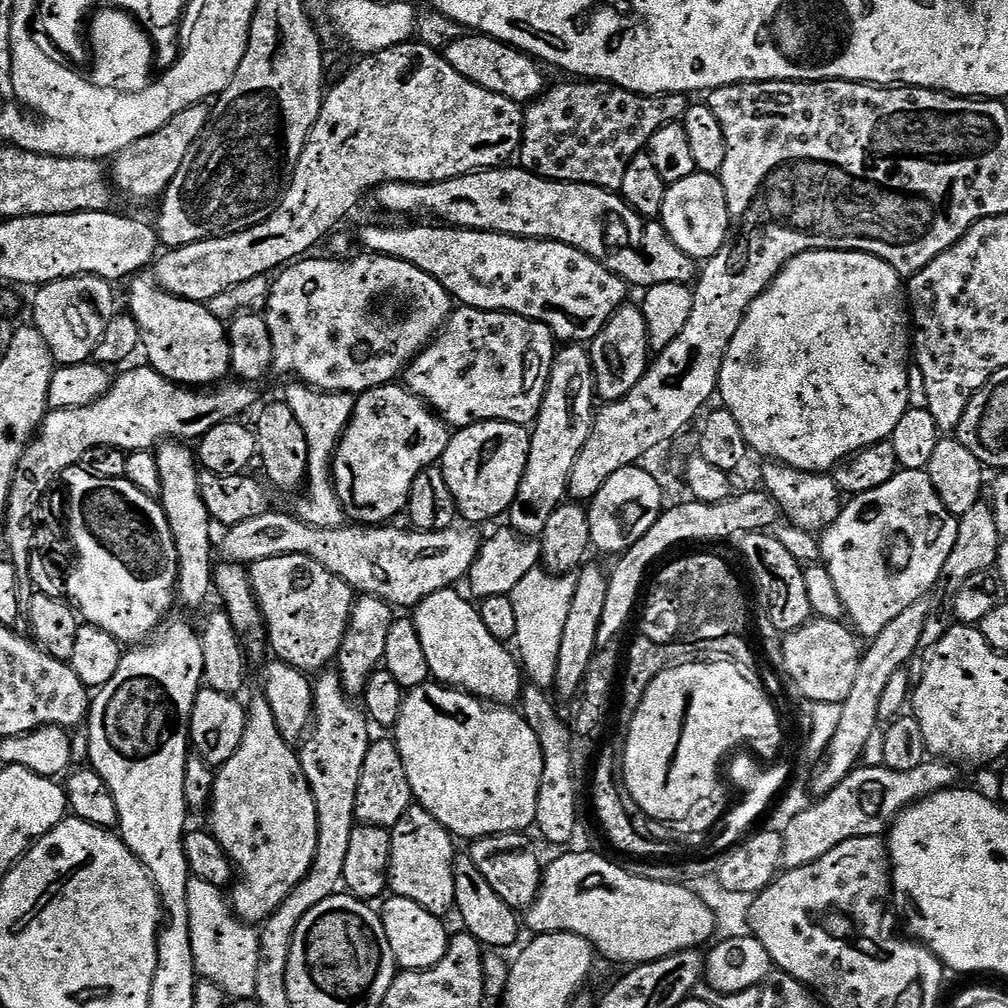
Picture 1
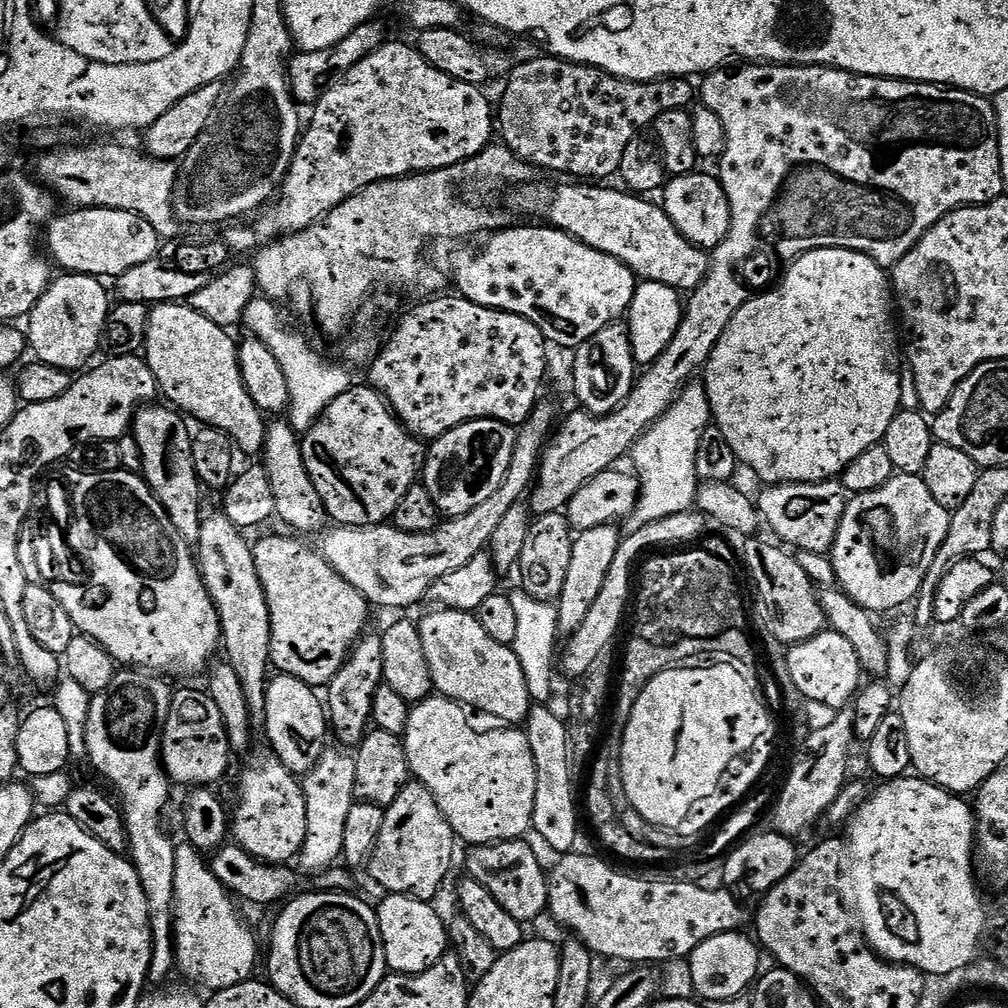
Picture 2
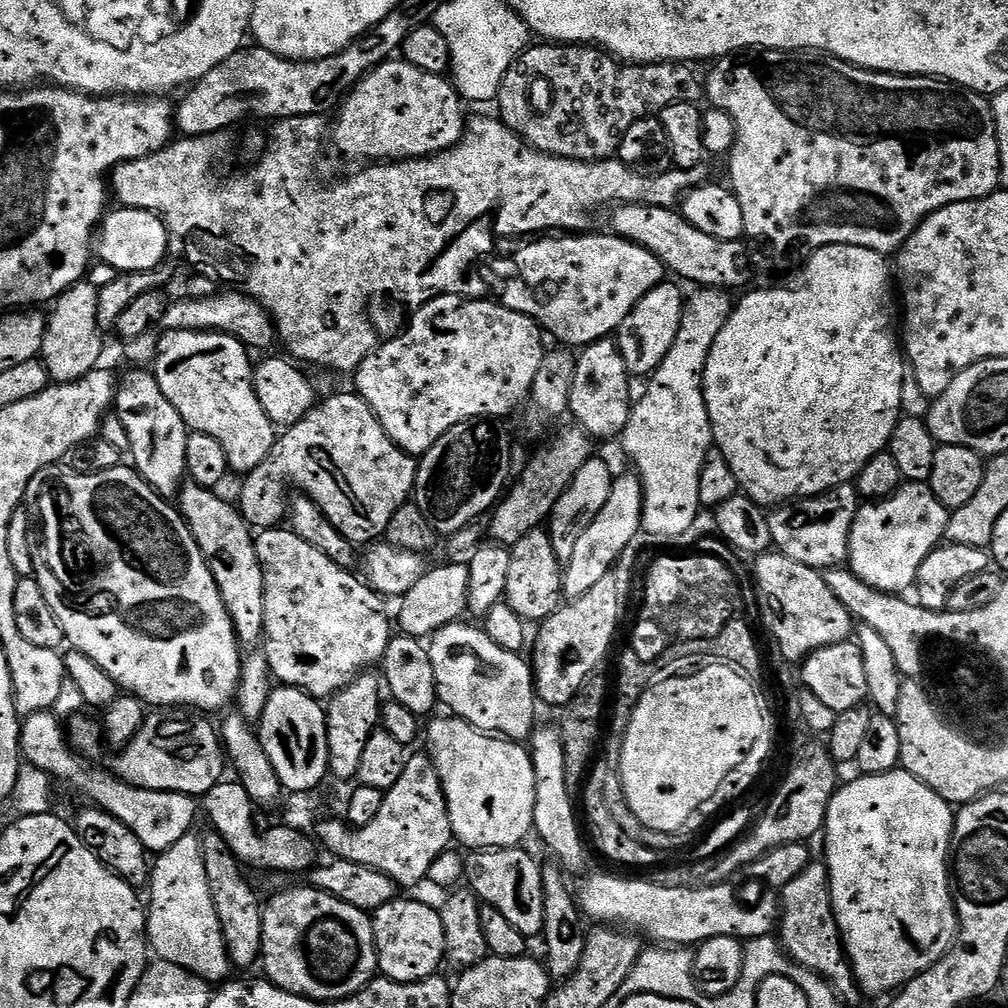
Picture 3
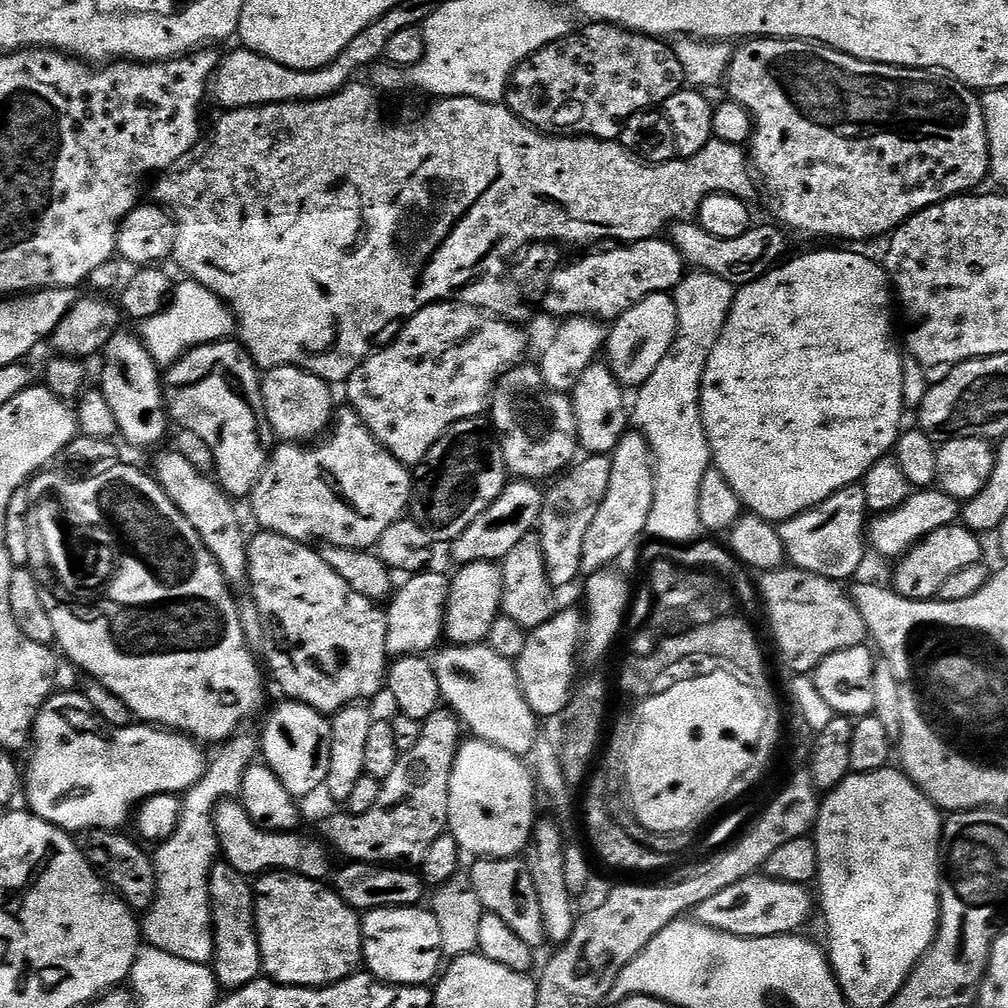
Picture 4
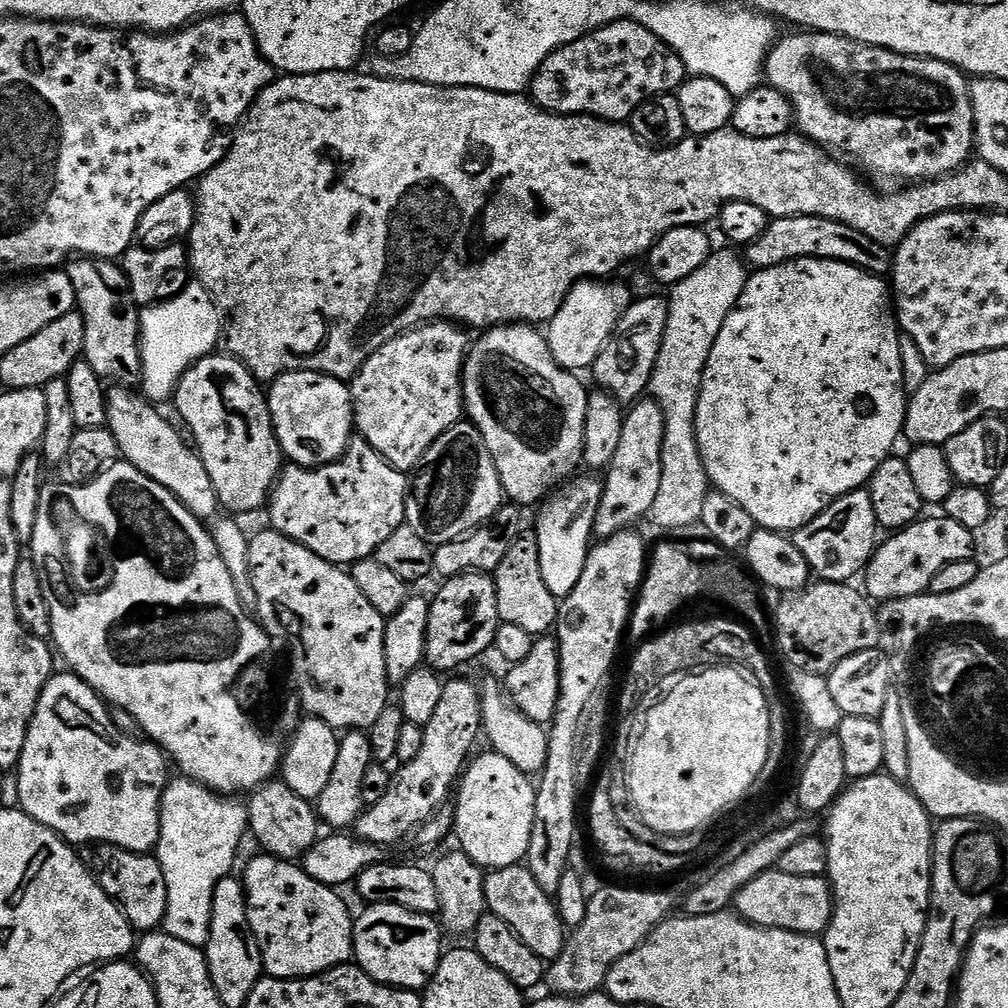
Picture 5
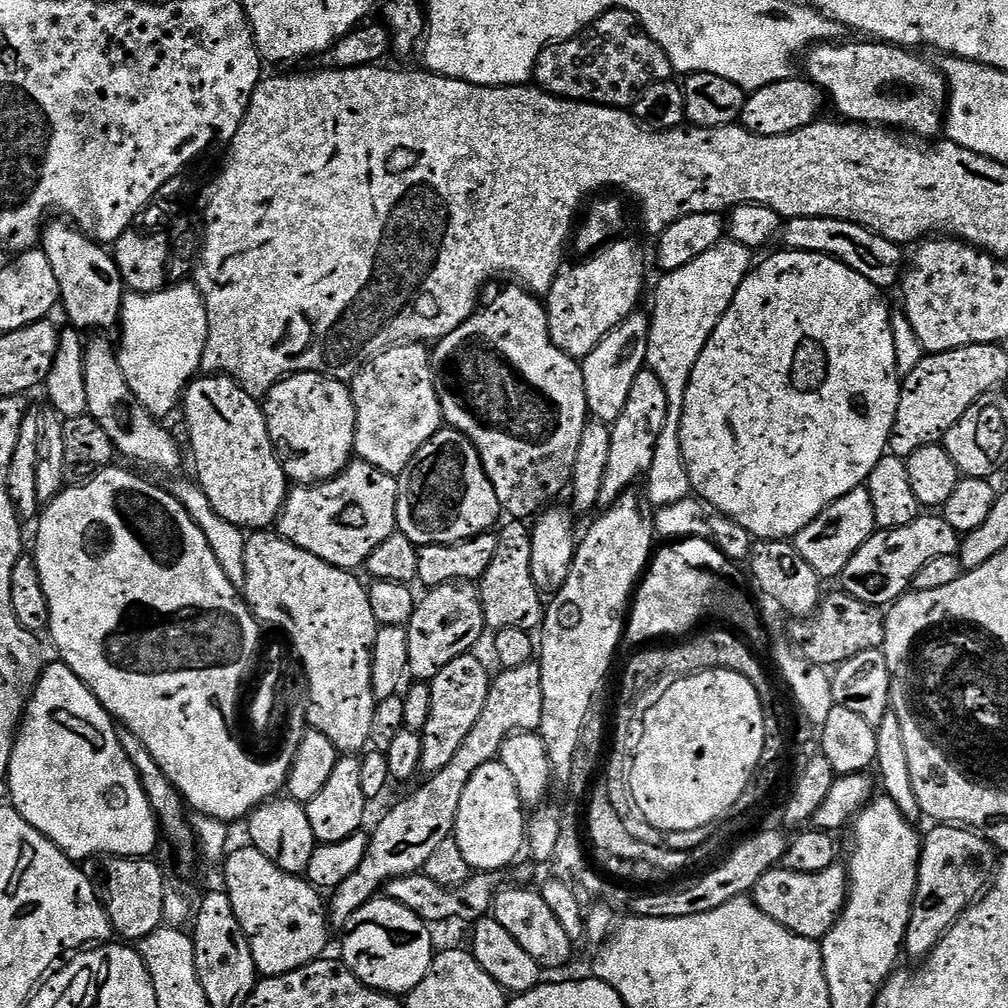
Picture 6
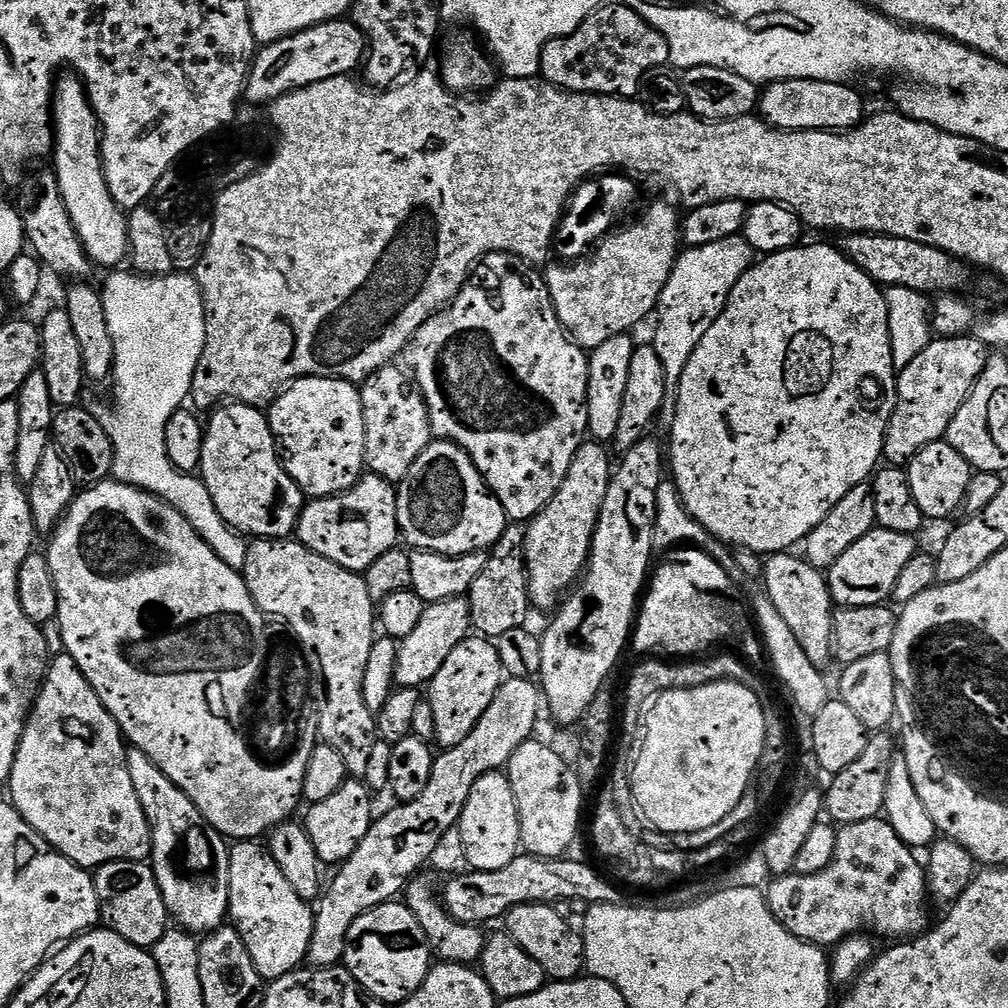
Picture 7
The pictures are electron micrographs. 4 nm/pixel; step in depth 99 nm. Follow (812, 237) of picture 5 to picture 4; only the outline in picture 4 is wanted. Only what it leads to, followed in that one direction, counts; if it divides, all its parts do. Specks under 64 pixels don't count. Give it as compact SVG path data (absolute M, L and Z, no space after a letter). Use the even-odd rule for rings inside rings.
M677 222L670 228L672 245L693 269L714 274L733 286L754 282L777 267L789 255L788 240L784 235L785 229L772 222L757 223L738 238L714 238L714 234L706 234L706 230L696 222Z

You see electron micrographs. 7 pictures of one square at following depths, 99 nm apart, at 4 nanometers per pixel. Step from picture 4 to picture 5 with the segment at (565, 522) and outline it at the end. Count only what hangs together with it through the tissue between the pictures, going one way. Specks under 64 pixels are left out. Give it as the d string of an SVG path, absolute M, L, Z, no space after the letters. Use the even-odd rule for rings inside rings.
M577 474L561 484L539 505L540 513L536 516L534 535L538 542L538 558L542 562L542 582L546 582L546 590L550 590L558 602L565 600L570 590L578 586L578 578L582 578L582 570L586 566L588 549L594 540L596 515L604 486L599 475L588 475L592 476Z

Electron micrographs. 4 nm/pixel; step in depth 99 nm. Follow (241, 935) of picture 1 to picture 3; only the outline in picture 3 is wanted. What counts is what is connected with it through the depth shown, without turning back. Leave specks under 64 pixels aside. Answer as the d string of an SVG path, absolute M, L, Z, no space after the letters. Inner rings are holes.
M199 835L184 836L180 841L174 842L170 850L155 857L154 867L150 872L151 888L152 901L147 901L146 904L146 935L151 951L159 959L192 972L203 980L227 981L233 971L232 960L228 956L216 903L210 894Z

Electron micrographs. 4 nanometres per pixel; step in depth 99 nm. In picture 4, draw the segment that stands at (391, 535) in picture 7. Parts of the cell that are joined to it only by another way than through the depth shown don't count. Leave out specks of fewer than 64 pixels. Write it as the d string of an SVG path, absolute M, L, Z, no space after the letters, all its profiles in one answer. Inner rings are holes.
M344 406L344 409L337 411L334 416L334 423L331 425L330 431L307 452L306 449L300 448L296 442L280 442L273 447L269 458L268 465L264 467L263 474L258 478L258 482L254 486L250 497L252 503L252 516L260 523L259 527L265 532L273 532L279 536L285 536L291 540L299 540L301 542L316 542L312 540L324 540L325 545L333 544L339 548L362 548L365 550L375 549L376 543L382 538L382 533L390 526L394 526L396 520L401 519L409 511L412 502L412 485L414 483L413 473L410 471L409 465L398 462L398 458L394 458L394 454L390 454L378 442L378 438L374 438L374 434L370 434L370 430L362 422L362 418L358 418L358 414L350 406Z

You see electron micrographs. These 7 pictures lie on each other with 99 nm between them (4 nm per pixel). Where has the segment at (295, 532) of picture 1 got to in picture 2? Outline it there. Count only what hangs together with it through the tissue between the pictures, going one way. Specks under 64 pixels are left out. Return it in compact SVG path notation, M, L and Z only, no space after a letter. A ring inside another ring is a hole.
M537 403L530 418L519 429L514 454L510 458L510 470L506 470L506 478L502 478L502 486L498 486L498 490L494 490L494 494L490 494L490 498L486 498L486 502L482 502L482 506L474 506L474 510L470 510L462 517L445 519L434 531L426 534L406 534L388 522L375 524L369 528L332 526L319 533L318 551L320 557L339 576L346 578L346 582L350 582L350 586L354 586L354 590L362 593L369 605L376 607L377 604L380 608L408 608L411 604L418 603L420 599L423 601L427 597L428 588L434 586L434 582L438 582L438 578L442 578L446 574L454 574L454 570L462 570L462 566L466 566L466 562L470 562L470 558L485 551L491 545L494 530L498 530L502 517L508 513L510 506L521 503L525 499L526 493L531 489L536 479L541 455L554 428L552 419L555 418L556 412L550 405L544 403Z

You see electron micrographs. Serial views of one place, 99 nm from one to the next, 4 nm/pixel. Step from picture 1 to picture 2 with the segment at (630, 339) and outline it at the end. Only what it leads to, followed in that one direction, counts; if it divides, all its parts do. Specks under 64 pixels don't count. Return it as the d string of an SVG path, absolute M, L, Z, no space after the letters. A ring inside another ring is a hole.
M620 322L607 324L602 330L598 330L598 334L594 334L594 338L582 342L579 348L575 349L573 356L576 357L572 360L572 388L576 391L577 402L580 403L577 405L593 416L610 415L632 393L632 386L638 379L638 365L630 350L627 327Z

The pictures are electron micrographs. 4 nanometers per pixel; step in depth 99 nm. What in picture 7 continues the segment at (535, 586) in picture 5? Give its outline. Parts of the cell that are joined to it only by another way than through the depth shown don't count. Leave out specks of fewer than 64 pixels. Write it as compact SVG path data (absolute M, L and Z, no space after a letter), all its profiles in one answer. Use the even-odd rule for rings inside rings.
M509 523L508 529L487 553L488 561L482 566L482 574L474 578L467 594L472 627L485 638L495 638L515 628L523 628L529 622L530 601L528 599L528 563L524 547L526 528L523 523Z

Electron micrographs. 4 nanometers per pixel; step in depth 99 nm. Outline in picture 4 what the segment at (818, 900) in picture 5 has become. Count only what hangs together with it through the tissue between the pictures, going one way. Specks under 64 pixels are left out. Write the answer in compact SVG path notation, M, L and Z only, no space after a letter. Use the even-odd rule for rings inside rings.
M757 874L748 876L742 882L734 882L734 886L726 886L726 890L714 894L707 902L702 902L694 913L700 924L710 926L714 930L722 930L726 934L745 936L746 938L770 938L796 934L814 912L814 896L802 884L778 882L774 878Z

